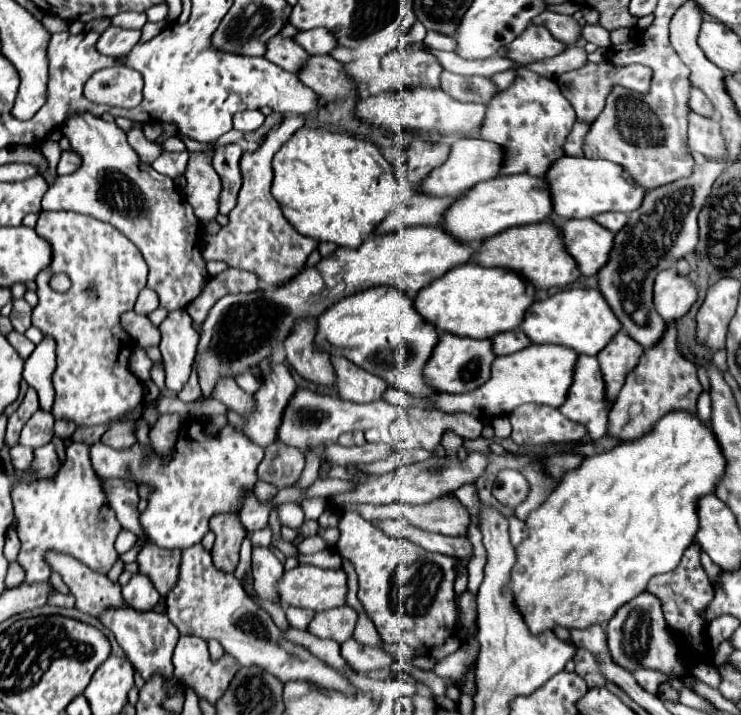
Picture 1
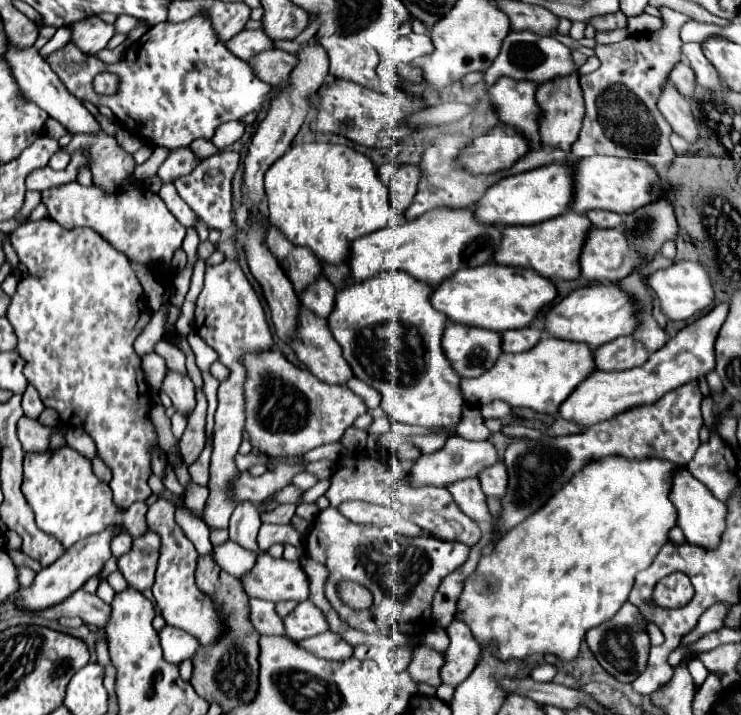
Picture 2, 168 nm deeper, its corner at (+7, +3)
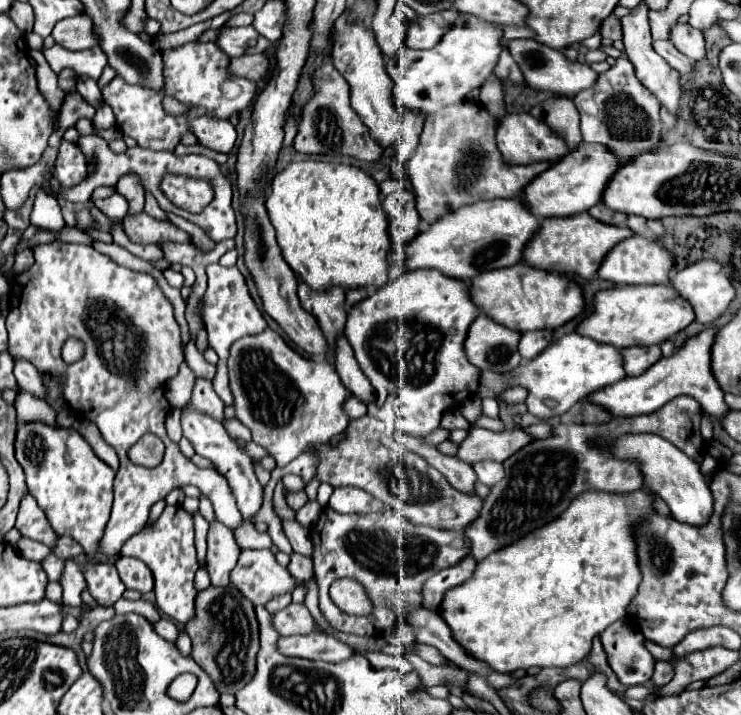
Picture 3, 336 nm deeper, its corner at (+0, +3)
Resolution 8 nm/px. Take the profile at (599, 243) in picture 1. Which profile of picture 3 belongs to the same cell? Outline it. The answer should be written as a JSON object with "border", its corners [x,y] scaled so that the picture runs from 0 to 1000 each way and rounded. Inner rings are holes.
{"border":[[[852,330],[835,338],[814,364],[806,386],[830,397],[900,397],[906,392],[906,378],[911,372],[911,355],[895,347],[884,336],[868,330]]]}

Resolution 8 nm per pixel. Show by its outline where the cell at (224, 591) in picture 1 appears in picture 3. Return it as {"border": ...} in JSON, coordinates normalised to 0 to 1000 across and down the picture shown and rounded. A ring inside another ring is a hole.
{"border":[[[223,708],[220,719],[206,733],[198,733],[166,761],[163,778],[188,780],[204,794],[209,808],[209,845],[217,856],[244,873],[260,862],[266,834],[266,825],[260,822],[260,806],[269,792],[260,761],[260,724],[247,713],[247,708]]]}

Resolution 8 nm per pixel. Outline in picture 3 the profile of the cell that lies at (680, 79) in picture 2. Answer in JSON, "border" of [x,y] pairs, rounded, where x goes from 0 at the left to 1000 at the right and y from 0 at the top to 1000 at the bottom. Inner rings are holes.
{"border":[[[881,56],[881,67],[914,98],[914,101],[933,101],[935,90],[933,84],[927,84],[927,78],[922,78],[903,56]]]}

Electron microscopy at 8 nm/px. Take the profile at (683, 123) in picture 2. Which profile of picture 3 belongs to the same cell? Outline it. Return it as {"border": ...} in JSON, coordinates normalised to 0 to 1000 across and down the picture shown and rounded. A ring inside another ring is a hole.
{"border":[[[862,6],[860,11],[854,11],[841,28],[841,62],[843,62],[843,76],[852,84],[854,95],[857,95],[857,106],[862,109],[862,115],[887,134],[887,140],[903,151],[906,159],[911,159],[916,154],[916,101],[908,98],[879,64],[879,45],[876,45],[876,31],[873,31],[873,17],[876,11],[870,6]]]}

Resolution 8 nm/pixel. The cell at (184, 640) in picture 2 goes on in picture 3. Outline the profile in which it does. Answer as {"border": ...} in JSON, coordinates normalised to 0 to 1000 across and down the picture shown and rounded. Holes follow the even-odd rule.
{"border":[[[217,862],[217,867],[206,870],[206,881],[209,881],[217,892],[223,892],[223,895],[228,895],[228,898],[236,898],[236,895],[239,895],[239,887],[242,887],[239,876],[236,876],[225,862]]]}

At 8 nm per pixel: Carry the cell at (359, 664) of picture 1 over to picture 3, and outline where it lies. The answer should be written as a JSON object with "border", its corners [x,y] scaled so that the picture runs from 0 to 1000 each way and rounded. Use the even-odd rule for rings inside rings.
{"border":[[[412,887],[412,890],[387,890],[377,892],[374,906],[385,917],[436,923],[436,926],[460,926],[474,920],[479,912],[466,898],[444,887]]]}

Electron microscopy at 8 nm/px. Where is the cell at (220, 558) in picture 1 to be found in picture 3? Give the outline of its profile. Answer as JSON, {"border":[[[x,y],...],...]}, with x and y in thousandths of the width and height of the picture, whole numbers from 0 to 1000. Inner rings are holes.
{"border":[[[287,822],[269,828],[263,836],[263,862],[250,873],[260,898],[258,917],[285,945],[296,968],[317,971],[339,951],[344,940],[344,915],[350,909],[350,873],[341,845],[317,822]]]}

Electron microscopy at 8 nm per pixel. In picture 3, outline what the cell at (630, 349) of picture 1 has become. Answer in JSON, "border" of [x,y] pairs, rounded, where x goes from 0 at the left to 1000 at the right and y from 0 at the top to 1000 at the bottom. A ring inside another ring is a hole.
{"border":[[[862,484],[862,487],[841,487],[841,501],[843,501],[843,515],[846,515],[846,526],[862,526],[868,523],[873,515],[879,515],[889,501],[892,501],[892,487],[873,487],[873,484]]]}

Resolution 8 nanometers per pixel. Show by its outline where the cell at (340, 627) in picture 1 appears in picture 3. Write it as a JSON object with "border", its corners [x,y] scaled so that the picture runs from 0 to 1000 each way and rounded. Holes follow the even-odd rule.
{"border":[[[390,845],[387,850],[371,856],[366,862],[366,873],[379,890],[420,887],[425,878],[425,867],[412,850],[412,845]]]}

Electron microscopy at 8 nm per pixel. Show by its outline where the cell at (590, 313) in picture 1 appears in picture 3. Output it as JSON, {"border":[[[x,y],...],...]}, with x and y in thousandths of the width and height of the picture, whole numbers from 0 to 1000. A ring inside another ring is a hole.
{"border":[[[897,397],[887,400],[830,400],[811,406],[803,414],[803,436],[792,442],[779,464],[798,470],[814,481],[827,481],[830,487],[849,484],[879,484],[906,476],[914,464],[924,462],[938,448],[933,425],[908,403]]]}

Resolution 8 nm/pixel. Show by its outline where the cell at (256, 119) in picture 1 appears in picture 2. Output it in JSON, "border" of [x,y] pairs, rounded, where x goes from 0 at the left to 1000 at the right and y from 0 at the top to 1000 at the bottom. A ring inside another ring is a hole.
{"border":[[[327,168],[302,171],[302,173],[297,173],[297,179],[291,182],[291,190],[286,190],[286,199],[289,199],[297,210],[302,210],[305,204],[310,204],[310,201],[316,201],[318,196],[327,193],[329,179],[332,179],[332,173],[329,173]]]}

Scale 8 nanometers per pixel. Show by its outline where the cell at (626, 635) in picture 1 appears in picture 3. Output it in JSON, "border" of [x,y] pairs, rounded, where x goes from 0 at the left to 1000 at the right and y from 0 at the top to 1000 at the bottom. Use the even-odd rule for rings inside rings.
{"border":[[[843,864],[833,867],[811,887],[822,931],[843,959],[868,957],[881,945],[884,923],[879,923],[876,912],[868,906],[868,895],[868,887]]]}

